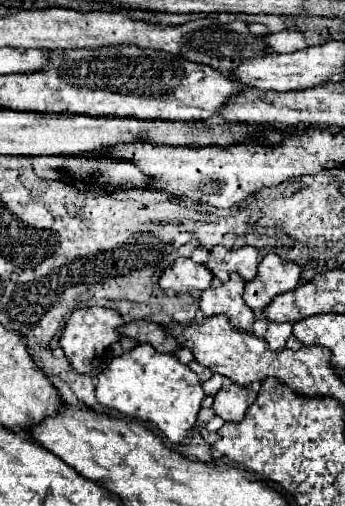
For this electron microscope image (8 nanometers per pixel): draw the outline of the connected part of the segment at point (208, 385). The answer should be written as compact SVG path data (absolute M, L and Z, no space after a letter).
M214 373L212 379L208 379L206 383L202 383L202 387L204 387L206 395L216 395L222 389L222 383L224 383L224 377L218 375L218 373Z

